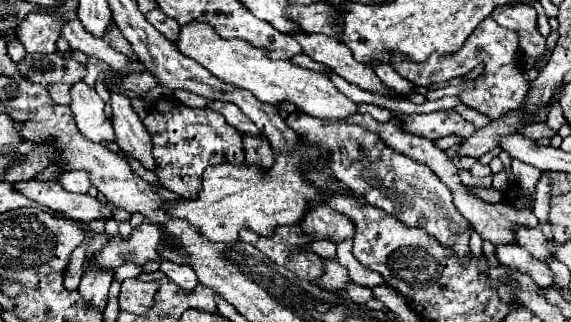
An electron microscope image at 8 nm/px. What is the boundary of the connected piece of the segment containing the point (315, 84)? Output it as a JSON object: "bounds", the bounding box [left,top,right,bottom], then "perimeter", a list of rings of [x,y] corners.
{"bounds":[176,20,356,122],"perimeter":[[[198,20],[184,24],[180,28],[176,46],[184,56],[202,64],[216,78],[250,90],[262,102],[278,104],[282,100],[290,100],[302,112],[328,122],[344,120],[356,112],[356,104],[340,94],[326,74],[296,66],[290,60],[270,60],[270,56],[266,56],[266,48],[254,48],[254,44],[246,44],[246,40],[222,40],[222,36],[218,36],[210,24],[200,24]]]}

